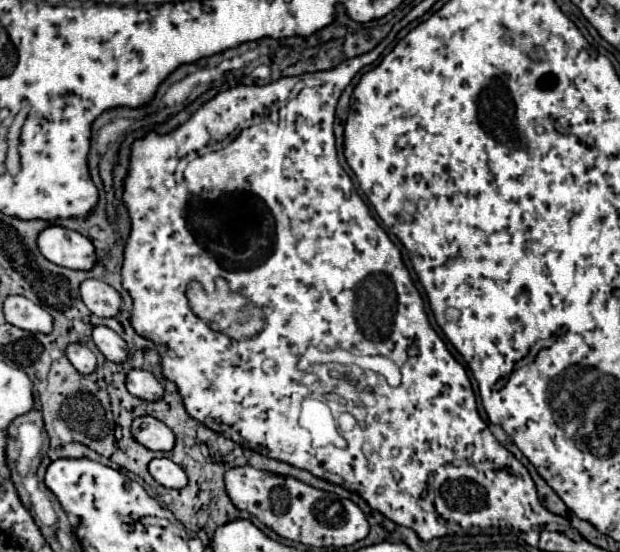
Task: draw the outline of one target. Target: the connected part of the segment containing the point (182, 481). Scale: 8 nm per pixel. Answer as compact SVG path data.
M155 458L149 462L151 476L165 488L183 488L187 484L187 476L181 466L171 462L169 458Z

